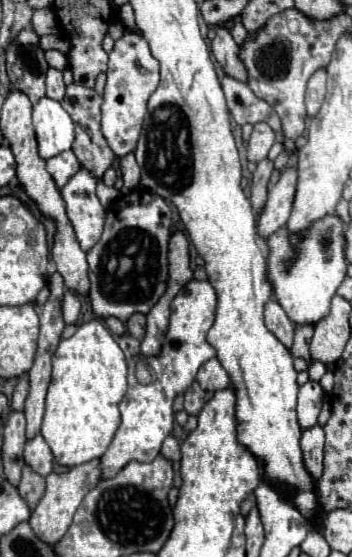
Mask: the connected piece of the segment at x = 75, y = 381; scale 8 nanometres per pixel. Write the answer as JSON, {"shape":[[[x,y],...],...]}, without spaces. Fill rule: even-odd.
{"shape":[[[89,320],[71,338],[61,340],[53,356],[53,378],[41,426],[41,436],[59,464],[77,466],[103,456],[119,428],[119,402],[125,392],[127,360],[105,322]]]}

